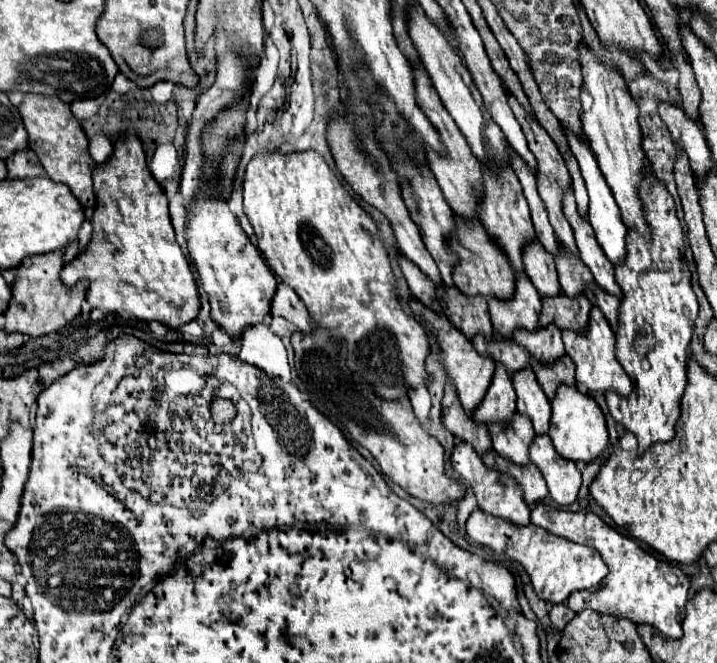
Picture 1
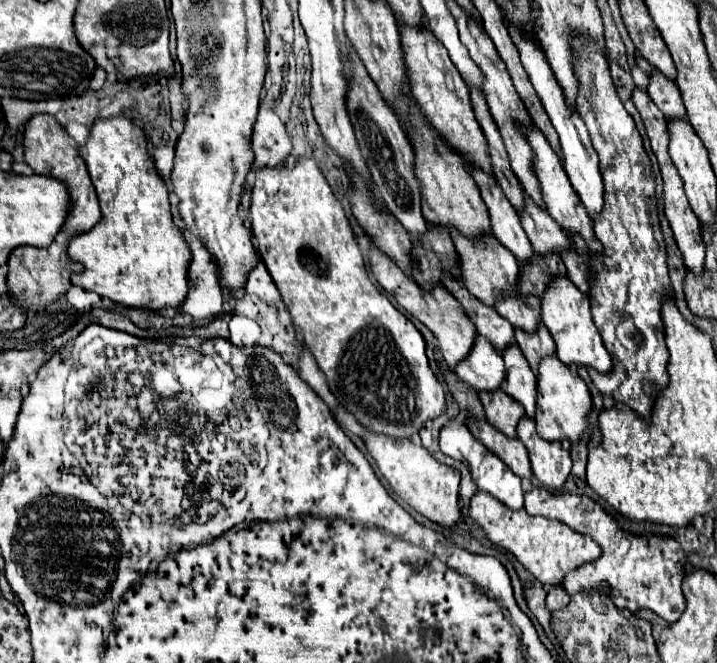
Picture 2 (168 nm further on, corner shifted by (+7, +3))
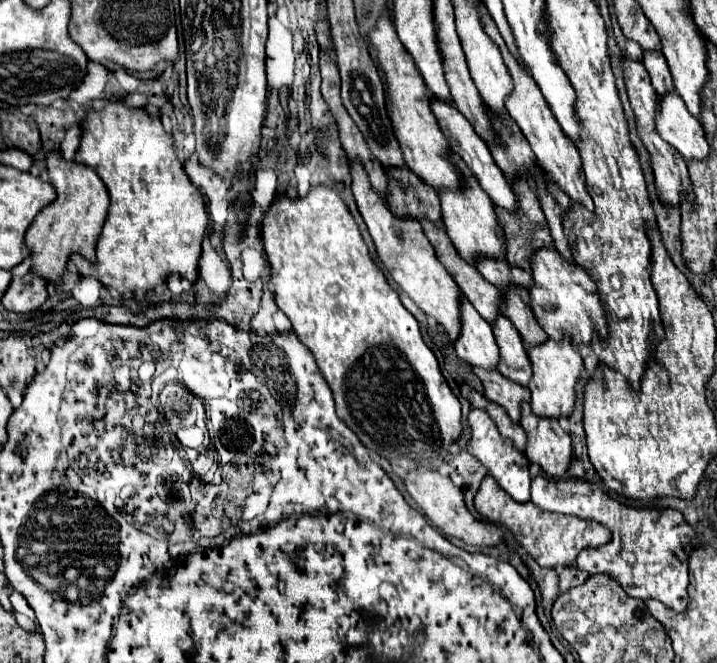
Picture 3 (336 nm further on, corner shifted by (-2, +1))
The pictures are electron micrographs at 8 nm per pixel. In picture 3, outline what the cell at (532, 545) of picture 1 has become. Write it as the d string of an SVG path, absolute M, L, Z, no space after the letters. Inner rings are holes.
M490 475L484 477L476 497L474 507L486 519L504 525L512 537L534 557L534 561L544 569L556 567L574 567L576 557L582 549L598 549L610 541L610 531L594 521L580 521L580 517L548 513L538 509L534 503L514 501Z

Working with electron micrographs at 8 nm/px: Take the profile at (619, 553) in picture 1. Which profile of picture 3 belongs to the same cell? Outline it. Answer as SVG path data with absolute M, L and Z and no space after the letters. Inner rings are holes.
M536 477L532 479L532 503L544 511L554 511L554 513L564 513L564 515L578 515L580 519L588 519L588 521L596 521L604 527L610 529L612 539L610 543L602 545L600 549L588 549L582 551L576 559L578 569L594 575L594 573L610 573L620 587L628 593L628 595L636 595L640 597L640 593L650 591L652 599L658 599L660 603L664 603L668 609L672 609L674 613L682 613L688 605L688 557L692 553L692 549L696 547L696 535L692 531L692 527L684 521L680 511L656 511L656 509L632 509L632 507L624 507L618 501L610 499L608 495L604 495L600 491L598 485L588 483L588 493L576 493L576 495L562 495L558 491L556 481L548 479L548 477Z

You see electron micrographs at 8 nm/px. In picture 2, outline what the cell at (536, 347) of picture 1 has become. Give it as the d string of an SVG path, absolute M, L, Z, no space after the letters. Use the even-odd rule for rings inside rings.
M521 293L507 295L505 299L497 299L495 309L515 327L521 327L527 333L533 333L541 321L541 315L537 309L523 303Z

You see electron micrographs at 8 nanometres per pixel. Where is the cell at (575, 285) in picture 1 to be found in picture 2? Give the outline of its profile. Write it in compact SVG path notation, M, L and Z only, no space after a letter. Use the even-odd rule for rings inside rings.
M523 191L525 207L519 213L521 225L525 227L525 233L529 235L529 241L533 245L533 251L539 255L545 253L561 253L569 247L569 237L565 231L557 225L557 221L549 215L547 209L539 207L525 191Z

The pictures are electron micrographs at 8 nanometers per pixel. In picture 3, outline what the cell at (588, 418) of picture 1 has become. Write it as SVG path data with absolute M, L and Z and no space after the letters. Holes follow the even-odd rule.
M552 339L546 341L546 345L536 345L536 347L528 347L528 357L532 361L532 369L534 369L534 377L528 385L530 393L532 393L532 411L538 417L548 417L548 419L560 419L560 417L570 417L574 411L574 403L576 403L576 383L584 371L584 363L582 357L578 353L578 349L574 349L568 341L556 343Z

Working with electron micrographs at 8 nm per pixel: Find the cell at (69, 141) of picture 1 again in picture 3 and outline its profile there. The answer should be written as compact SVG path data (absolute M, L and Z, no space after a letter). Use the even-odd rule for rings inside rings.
M50 149L46 153L46 169L58 197L42 213L38 213L32 227L26 231L26 247L30 249L30 273L36 273L48 283L58 283L62 281L70 255L80 253L90 263L96 261L94 245L108 215L110 199L106 185L102 185L102 179L88 165L66 161L58 149Z

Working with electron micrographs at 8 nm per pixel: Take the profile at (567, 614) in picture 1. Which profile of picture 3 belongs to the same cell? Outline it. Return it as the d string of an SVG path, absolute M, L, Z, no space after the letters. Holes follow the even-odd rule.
M576 567L562 569L562 573L560 573L560 593L566 593L568 589L582 585L586 579L588 579L588 575L584 571L576 569Z

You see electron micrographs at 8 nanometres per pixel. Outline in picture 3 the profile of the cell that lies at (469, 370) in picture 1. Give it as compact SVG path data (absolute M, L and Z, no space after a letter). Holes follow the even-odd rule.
M360 163L350 165L352 169L352 191L358 205L358 211L368 225L368 231L372 235L372 241L376 245L378 259L386 265L392 279L408 293L408 297L430 317L434 317L448 333L450 341L454 343L460 333L460 307L462 307L462 291L452 281L450 273L446 273L446 267L438 261L430 241L426 239L422 227L418 221L404 221L390 213L386 203L374 193L370 187L368 175L362 169Z

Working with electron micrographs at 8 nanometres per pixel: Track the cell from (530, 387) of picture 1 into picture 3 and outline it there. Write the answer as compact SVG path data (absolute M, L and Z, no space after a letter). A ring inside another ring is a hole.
M504 315L498 317L498 321L494 325L494 337L500 347L498 371L506 379L510 379L522 387L528 387L530 377L532 377L532 365L530 365L528 353L524 349L524 343L522 343L518 331L514 329L514 325L510 325L510 321Z

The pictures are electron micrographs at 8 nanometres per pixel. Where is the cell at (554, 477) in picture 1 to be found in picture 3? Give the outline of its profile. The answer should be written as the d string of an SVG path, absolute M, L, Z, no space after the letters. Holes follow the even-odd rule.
M522 403L520 425L528 435L526 457L530 463L538 463L552 479L564 477L572 461L570 435L562 431L556 419L540 419L532 413L528 403Z

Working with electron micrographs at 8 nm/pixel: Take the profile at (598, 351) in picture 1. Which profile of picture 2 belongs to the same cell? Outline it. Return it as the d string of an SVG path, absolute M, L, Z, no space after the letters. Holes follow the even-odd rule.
M553 275L545 293L541 295L541 319L555 341L555 355L567 365L585 365L593 367L599 373L611 371L611 355L605 349L601 335L591 319L589 295L581 293L567 277Z

